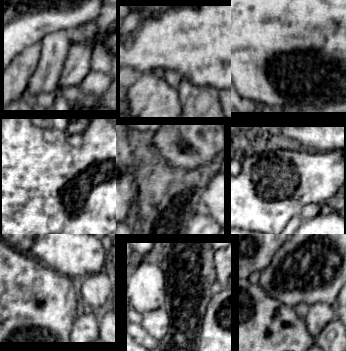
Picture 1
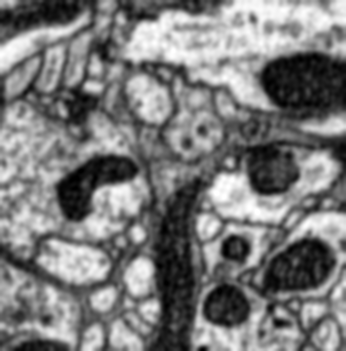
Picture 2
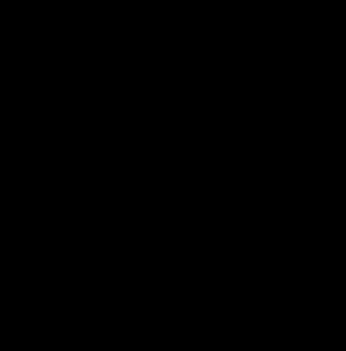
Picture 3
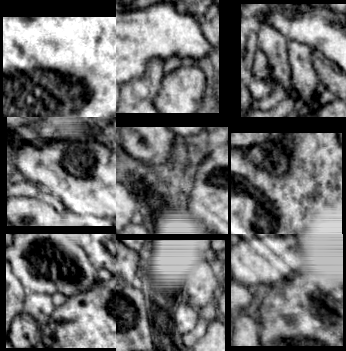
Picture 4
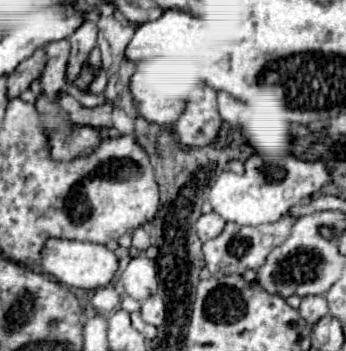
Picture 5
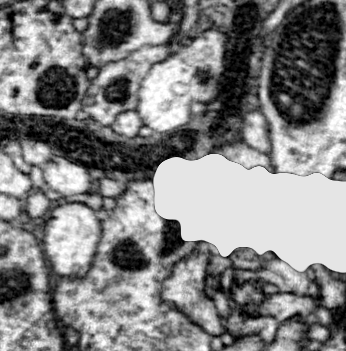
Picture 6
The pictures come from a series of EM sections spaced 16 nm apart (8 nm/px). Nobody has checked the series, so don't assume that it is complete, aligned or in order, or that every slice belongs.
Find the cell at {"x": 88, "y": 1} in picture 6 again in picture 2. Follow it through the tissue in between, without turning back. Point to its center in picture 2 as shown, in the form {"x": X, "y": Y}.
{"x": 311, "y": 312}

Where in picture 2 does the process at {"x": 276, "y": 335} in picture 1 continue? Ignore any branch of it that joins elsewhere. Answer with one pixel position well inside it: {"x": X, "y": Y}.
{"x": 234, "y": 331}

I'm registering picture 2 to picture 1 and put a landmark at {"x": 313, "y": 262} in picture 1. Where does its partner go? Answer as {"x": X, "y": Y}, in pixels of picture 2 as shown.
{"x": 305, "y": 263}

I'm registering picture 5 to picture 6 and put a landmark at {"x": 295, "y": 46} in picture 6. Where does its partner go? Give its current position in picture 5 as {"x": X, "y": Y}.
{"x": 330, "y": 93}

